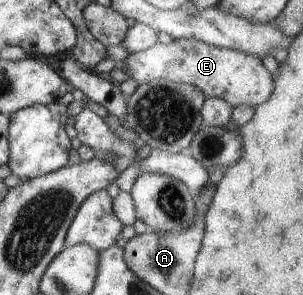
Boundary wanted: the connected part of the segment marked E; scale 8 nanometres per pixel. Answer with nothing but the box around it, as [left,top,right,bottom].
[124,38,273,107]

